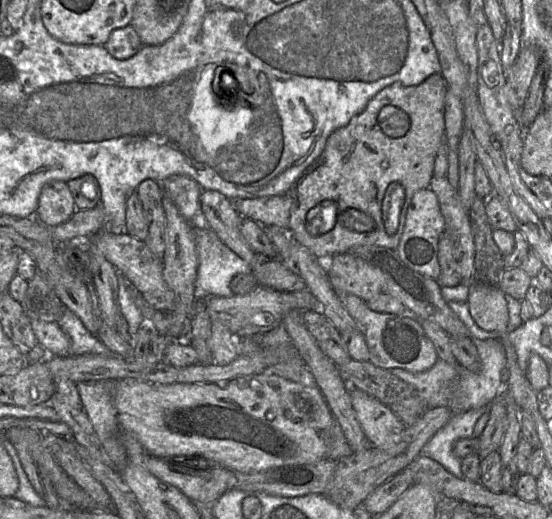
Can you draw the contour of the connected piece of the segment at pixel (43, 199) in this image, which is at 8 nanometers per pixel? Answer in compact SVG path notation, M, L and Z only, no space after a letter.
M64 181L46 183L39 195L35 217L49 228L67 221L75 212L75 203Z

